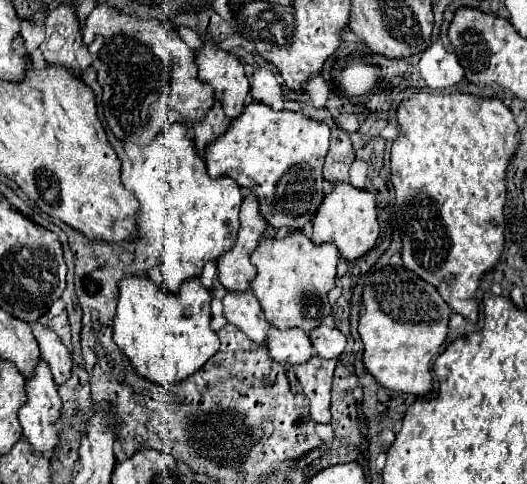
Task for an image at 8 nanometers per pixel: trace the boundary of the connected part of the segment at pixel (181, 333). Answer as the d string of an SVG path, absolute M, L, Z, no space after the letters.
M149 277L121 281L117 313L113 317L113 341L131 361L137 375L157 385L175 385L197 373L219 349L219 337L209 327L211 293L199 279L181 285L181 293L167 295Z

